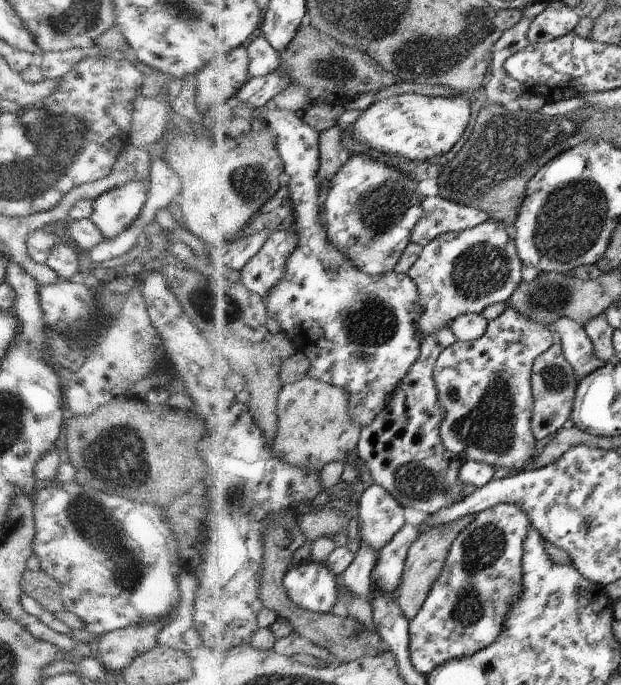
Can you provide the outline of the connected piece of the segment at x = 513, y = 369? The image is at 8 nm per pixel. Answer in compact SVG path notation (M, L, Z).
M508 307L497 318L489 320L488 328L486 332L476 341L460 341L457 340L452 346L449 346L440 356L437 362L435 370L435 379L439 390L439 401L443 405L445 411L444 420L441 426L441 433L445 442L445 445L456 455L465 461L478 461L479 463L490 464L490 456L498 456L498 463L495 464L495 468L508 468L509 474L515 471L520 471L523 467L530 465L533 462L536 448L534 442L536 438L531 429L531 422L533 420L533 414L535 412L535 400L533 398L532 389L532 374L534 364L538 357L542 353L545 353L553 346L552 333L550 333L548 326L542 323L530 320L524 315L520 314L516 309Z

